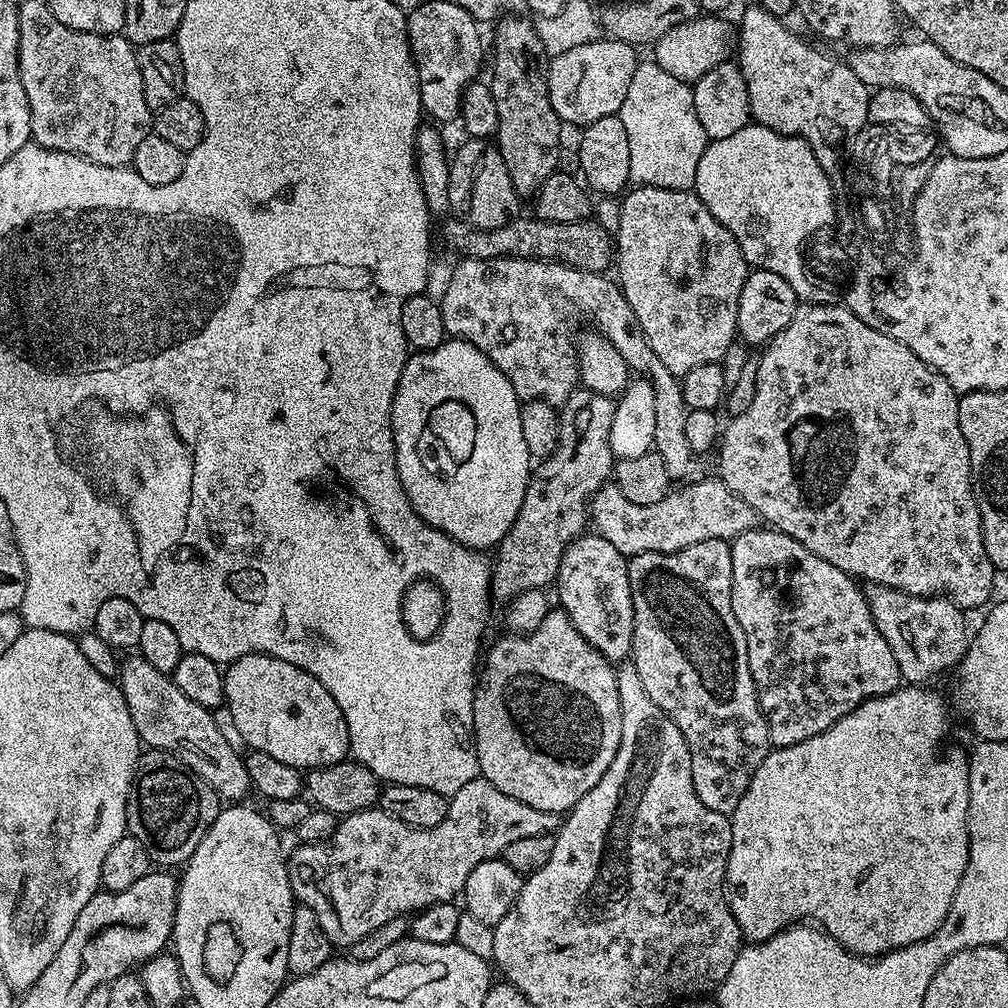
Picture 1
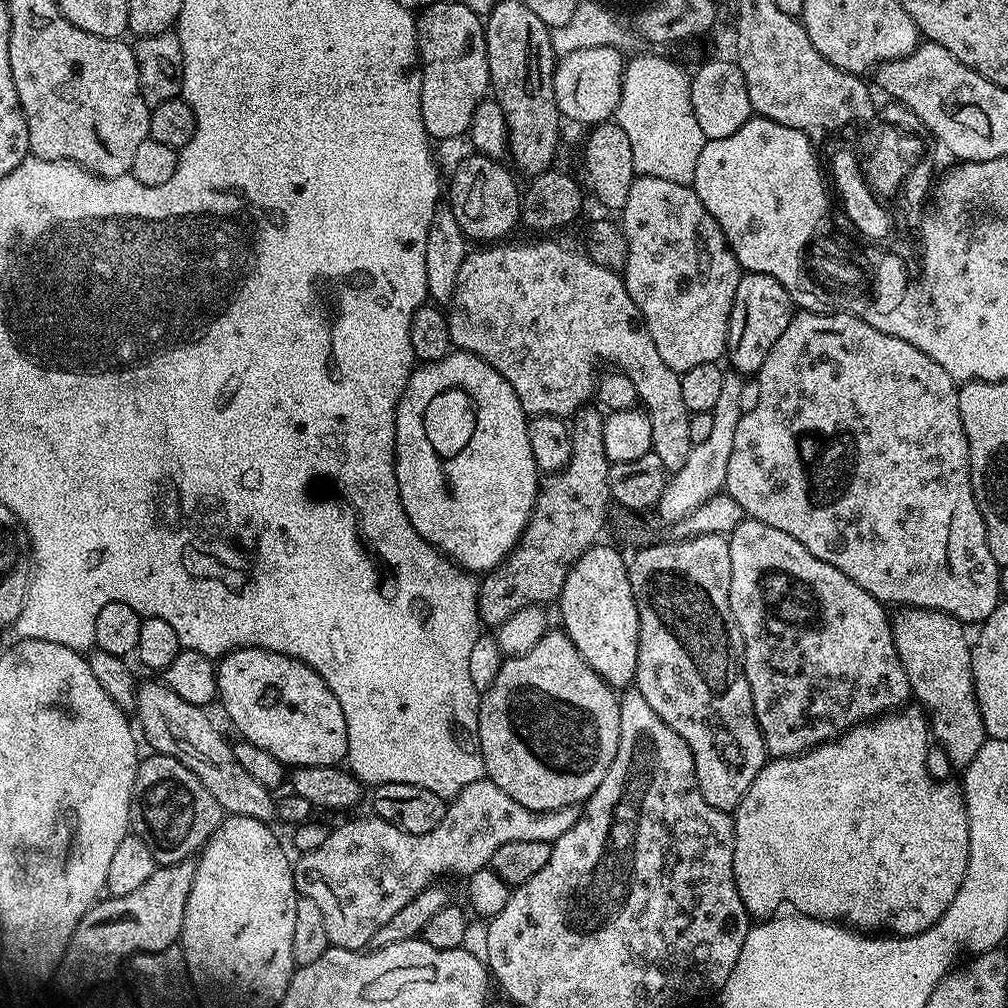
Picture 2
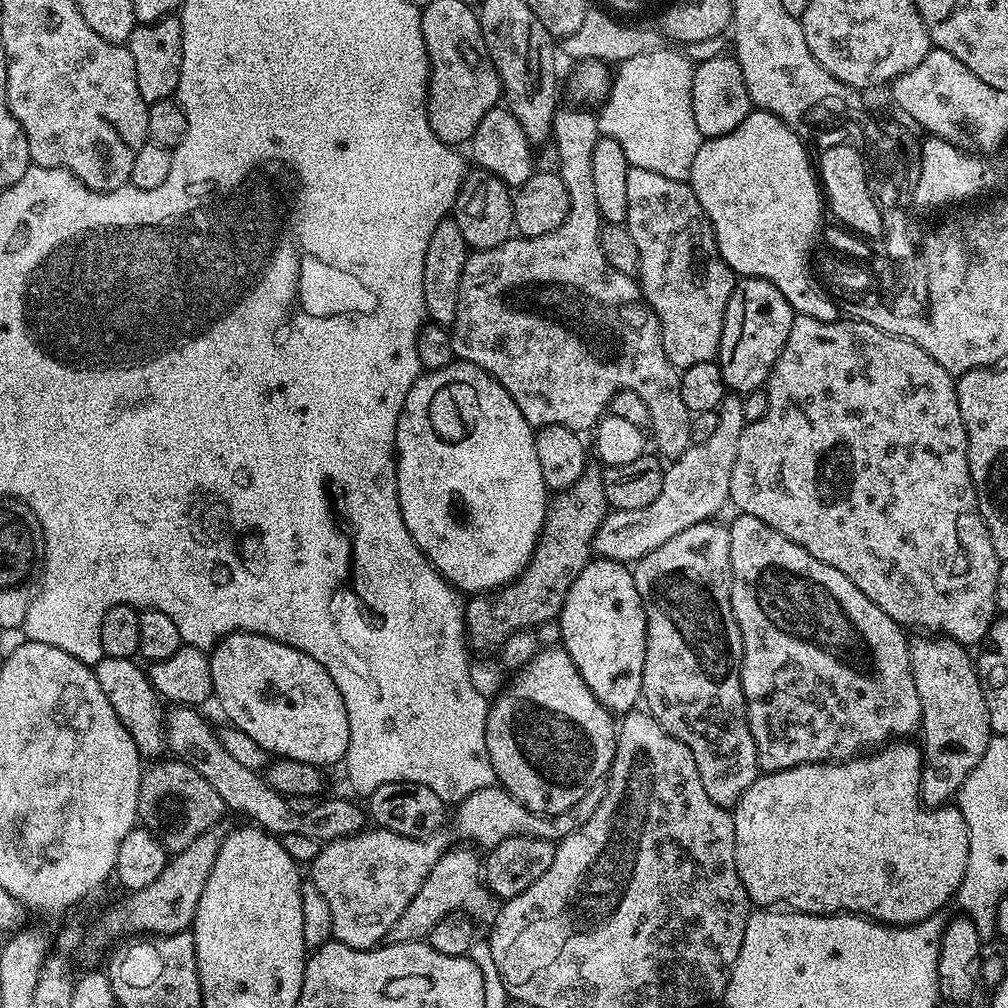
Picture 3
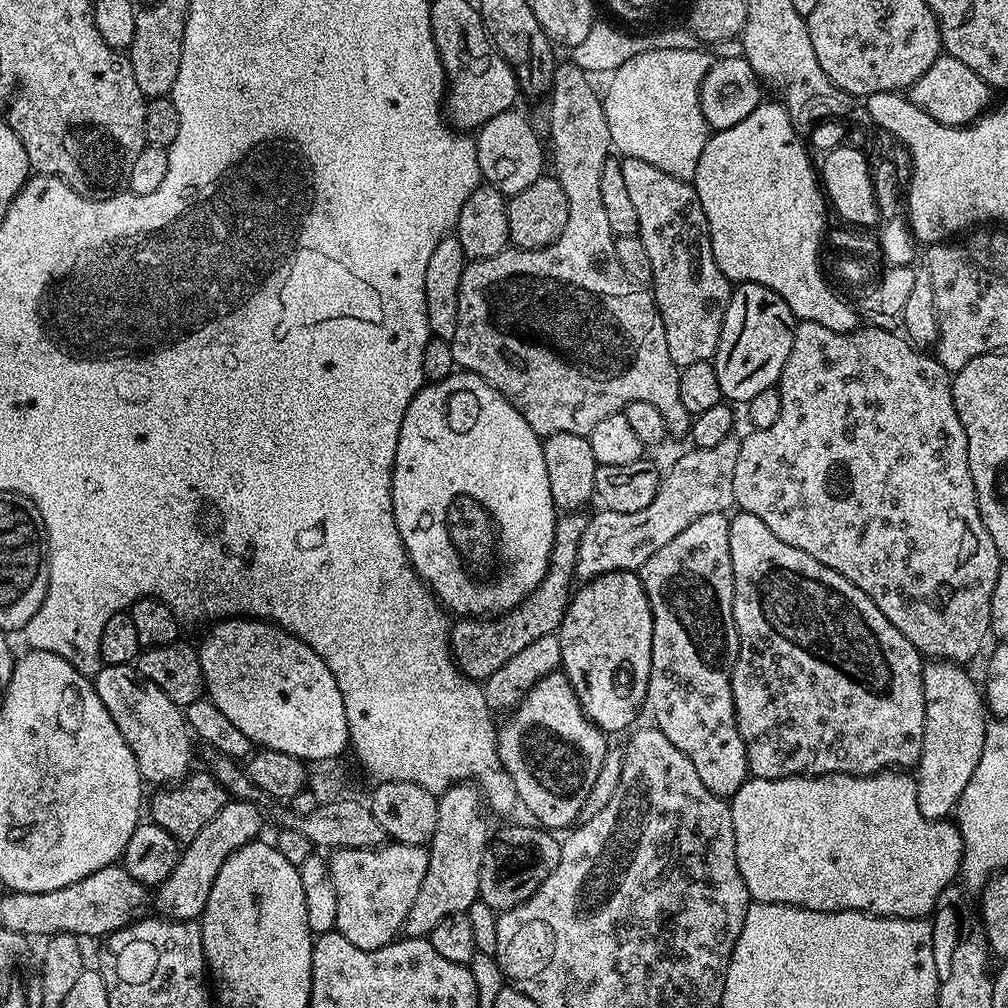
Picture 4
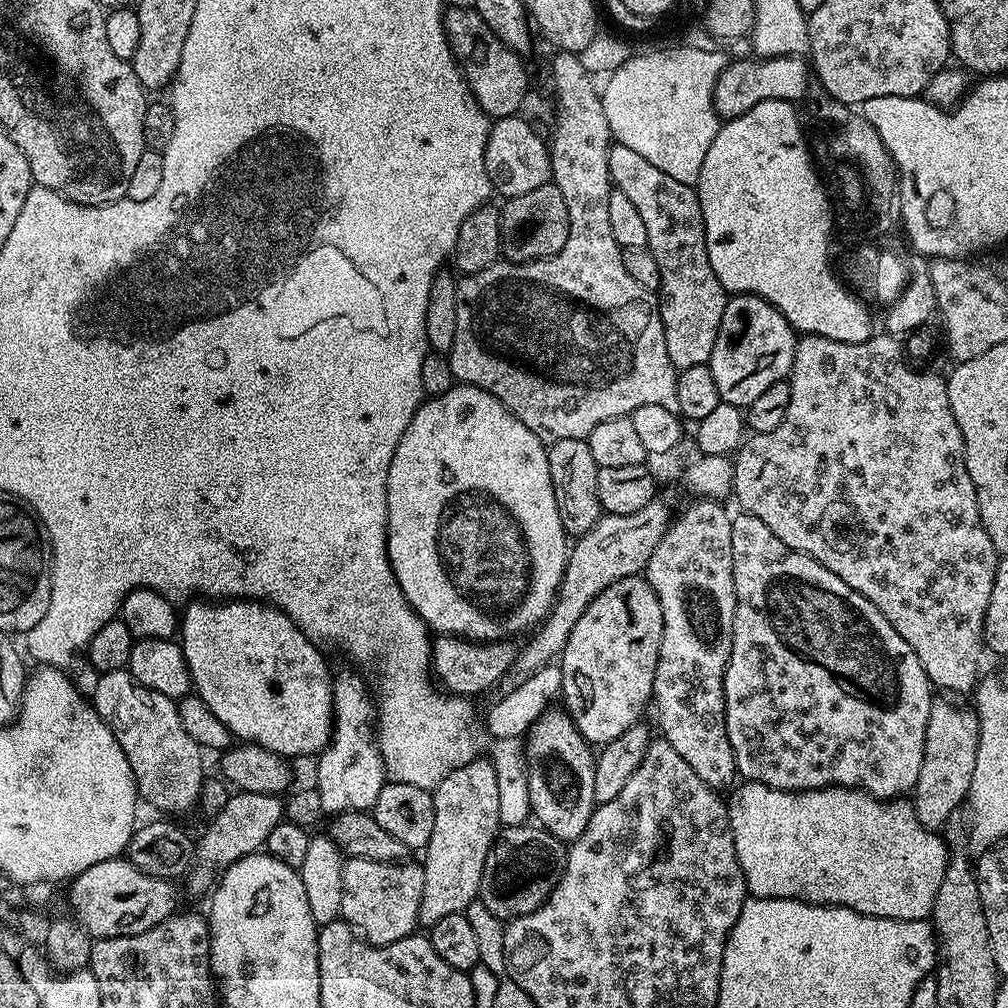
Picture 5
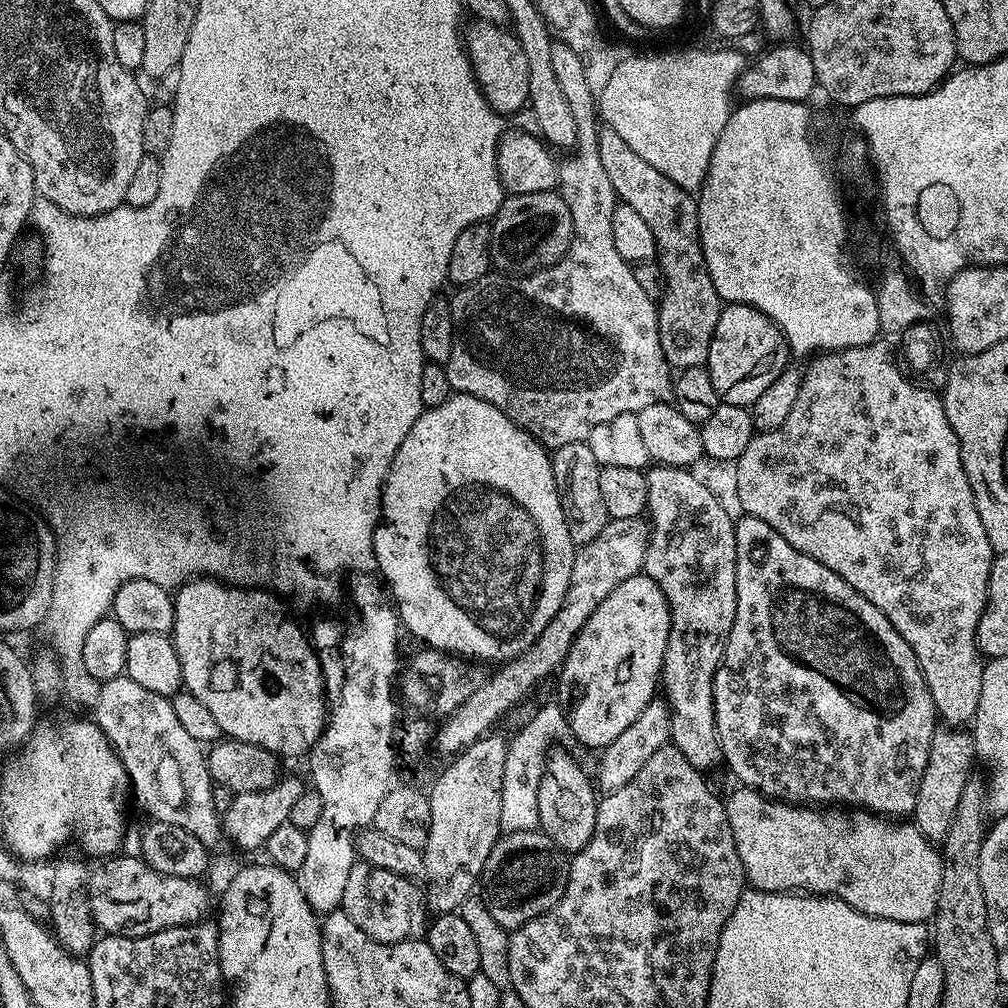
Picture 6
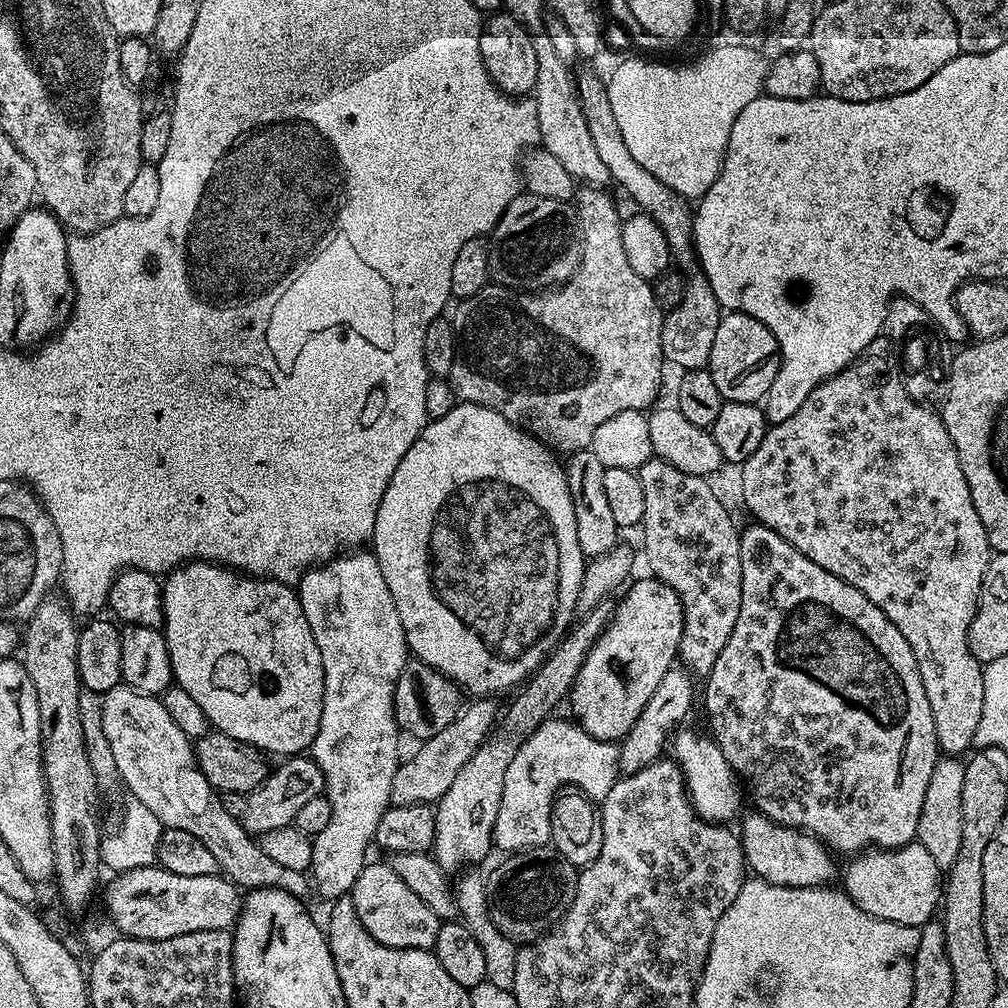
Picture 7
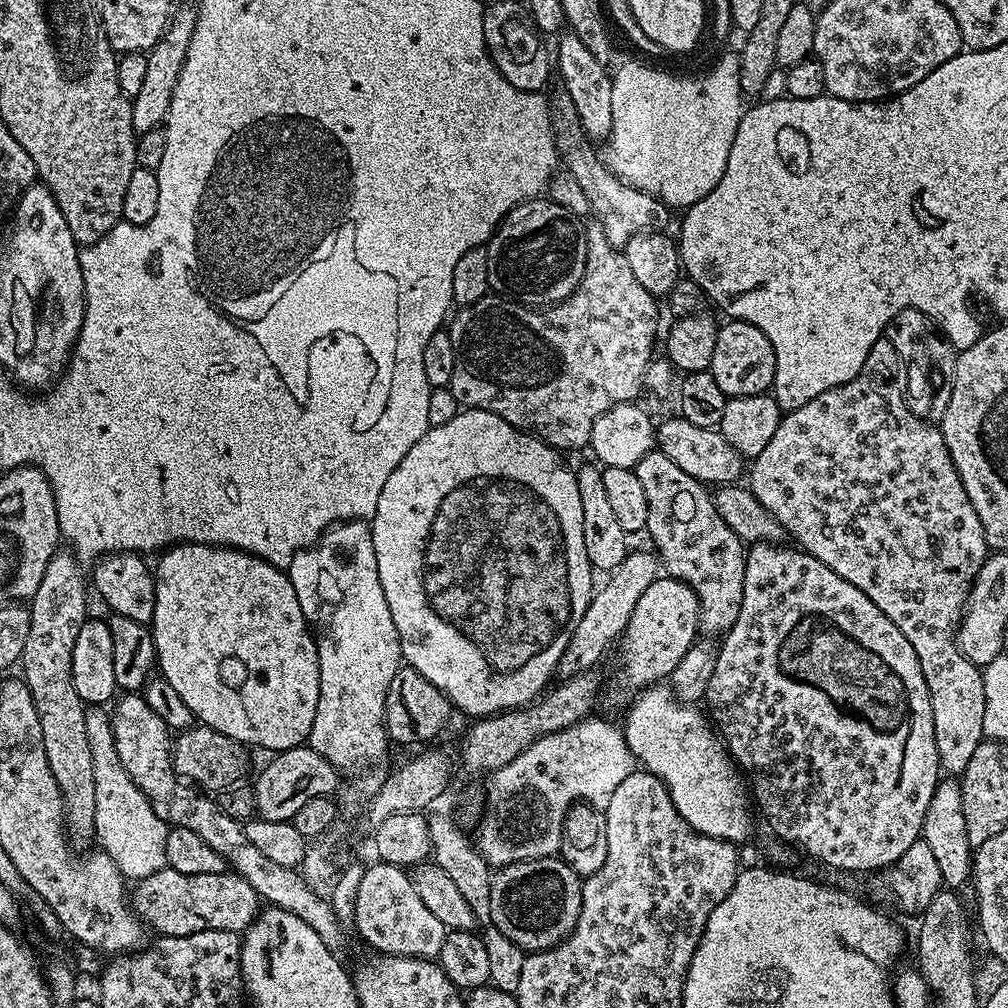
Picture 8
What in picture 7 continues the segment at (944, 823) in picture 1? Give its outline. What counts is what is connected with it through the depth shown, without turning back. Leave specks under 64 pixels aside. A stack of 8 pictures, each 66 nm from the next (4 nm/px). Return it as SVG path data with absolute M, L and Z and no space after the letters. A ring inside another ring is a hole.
M749 811L748 817L743 817L744 825L738 828L740 845L744 851L744 863L747 871L753 877L770 882L774 886L794 886L795 888L818 888L833 883L836 876L836 864L833 853L825 848L815 836L807 835L799 828L783 828L782 825L773 822L769 816L763 816L761 812ZM919 842L903 844L901 848L891 850L865 850L849 860L852 861L844 868L842 891L862 910L866 910L866 914L911 928L920 928L937 915L942 904L942 870Z

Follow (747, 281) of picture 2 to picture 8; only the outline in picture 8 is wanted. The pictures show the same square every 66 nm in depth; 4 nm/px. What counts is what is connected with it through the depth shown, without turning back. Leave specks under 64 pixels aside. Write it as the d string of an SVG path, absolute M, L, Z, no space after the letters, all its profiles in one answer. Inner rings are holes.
M735 318L719 325L714 342L714 358L710 369L714 382L722 386L724 395L759 396L767 393L772 387L774 370L774 346L770 346L770 338L758 330L758 326L747 324ZM728 323L728 324L724 324Z

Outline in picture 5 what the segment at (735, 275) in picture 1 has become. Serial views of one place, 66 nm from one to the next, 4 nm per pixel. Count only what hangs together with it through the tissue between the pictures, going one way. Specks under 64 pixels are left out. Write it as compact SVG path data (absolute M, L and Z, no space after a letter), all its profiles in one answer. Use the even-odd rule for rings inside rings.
M613 143L609 148L608 173L615 191L626 194L626 198L634 202L646 226L647 249L660 271L658 292L662 297L666 350L670 354L670 362L677 370L707 364L729 297L718 282L706 254L706 230L695 187L674 182L670 174L662 174L658 166L650 166L642 154L630 150L625 144Z

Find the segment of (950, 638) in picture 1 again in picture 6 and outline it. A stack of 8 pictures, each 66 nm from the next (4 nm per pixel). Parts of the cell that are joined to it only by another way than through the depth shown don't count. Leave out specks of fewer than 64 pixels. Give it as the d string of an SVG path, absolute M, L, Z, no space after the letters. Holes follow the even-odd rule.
M944 726L934 734L930 742L930 758L918 786L918 798L911 815L916 829L928 840L942 842L946 838L950 822L954 822L956 817L962 790L966 787L968 777L973 775L972 760L976 759L976 741L967 731Z

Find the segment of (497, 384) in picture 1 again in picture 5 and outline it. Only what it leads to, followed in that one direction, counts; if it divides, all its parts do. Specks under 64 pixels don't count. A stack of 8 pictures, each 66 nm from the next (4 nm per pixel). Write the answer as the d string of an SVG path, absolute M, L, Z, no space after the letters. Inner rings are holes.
M459 382L453 383L452 388L444 394L428 396L414 414L414 418L410 418L410 426L406 426L398 442L398 450L390 462L387 485L388 561L392 563L409 603L433 633L453 638L475 638L484 642L493 635L492 631L496 631L496 634L524 632L527 628L535 629L543 621L560 590L560 583L568 565L570 537L564 531L558 502L554 498L545 441L539 440L530 429L522 426L522 422L518 422L518 418L514 418L514 414L506 410L501 400L494 398L486 390L475 388L473 384Z

